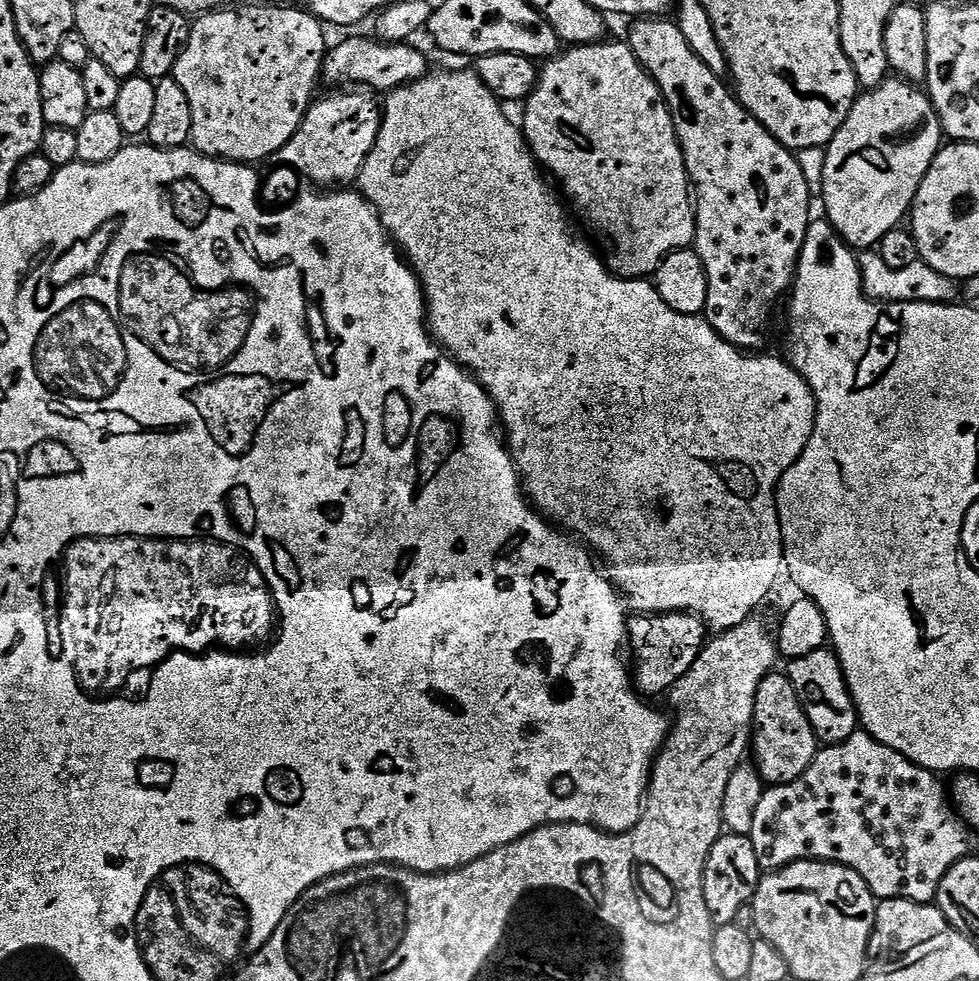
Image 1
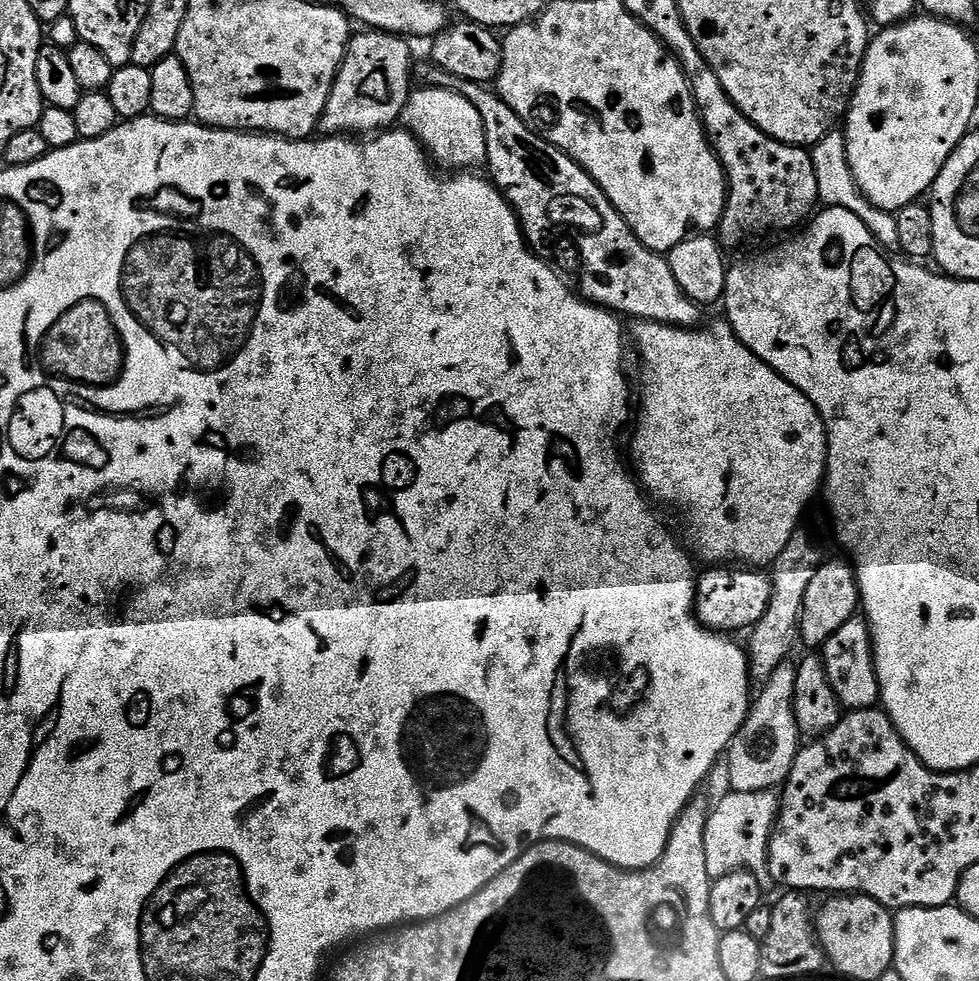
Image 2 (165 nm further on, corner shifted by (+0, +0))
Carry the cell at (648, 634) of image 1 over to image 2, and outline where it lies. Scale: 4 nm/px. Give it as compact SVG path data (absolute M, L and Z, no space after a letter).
M712 566L707 569L708 573L699 577L696 585L696 619L709 628L712 632L721 634L737 634L745 628L751 630L756 623L766 614L772 597L772 577L767 571L753 570L748 566Z

